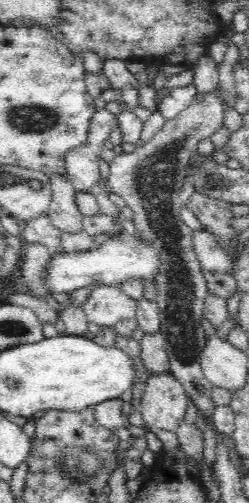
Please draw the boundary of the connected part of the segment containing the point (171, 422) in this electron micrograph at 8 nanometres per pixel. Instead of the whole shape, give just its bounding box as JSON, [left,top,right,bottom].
[137,373,189,432]

